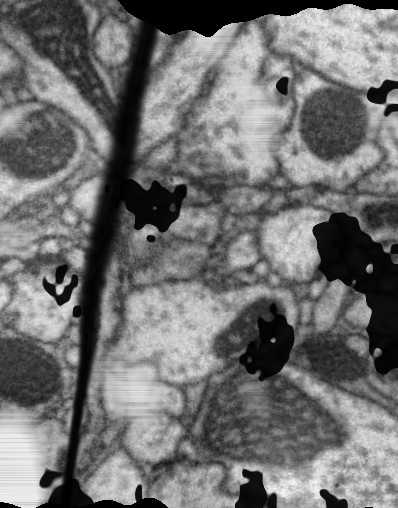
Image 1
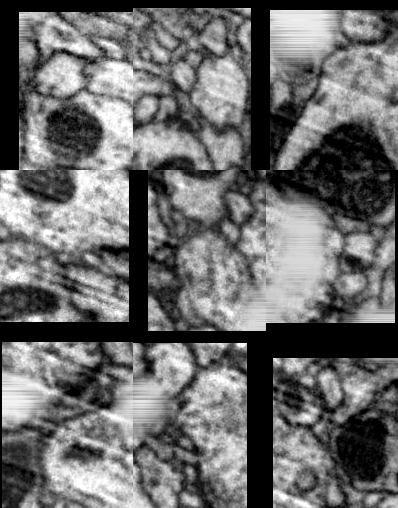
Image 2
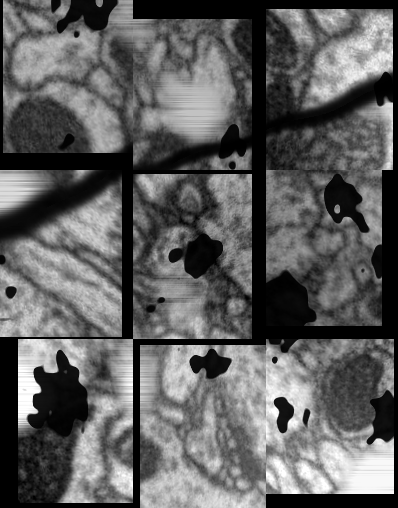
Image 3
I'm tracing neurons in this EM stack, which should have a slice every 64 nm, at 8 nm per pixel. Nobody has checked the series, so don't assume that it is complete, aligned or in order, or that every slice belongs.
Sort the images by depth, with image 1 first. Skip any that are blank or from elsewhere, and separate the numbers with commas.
1, 3, 2

